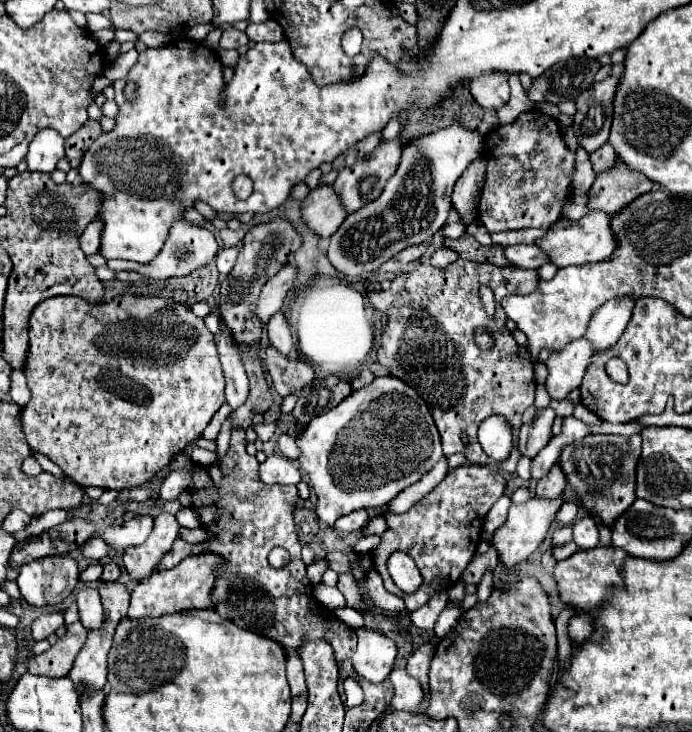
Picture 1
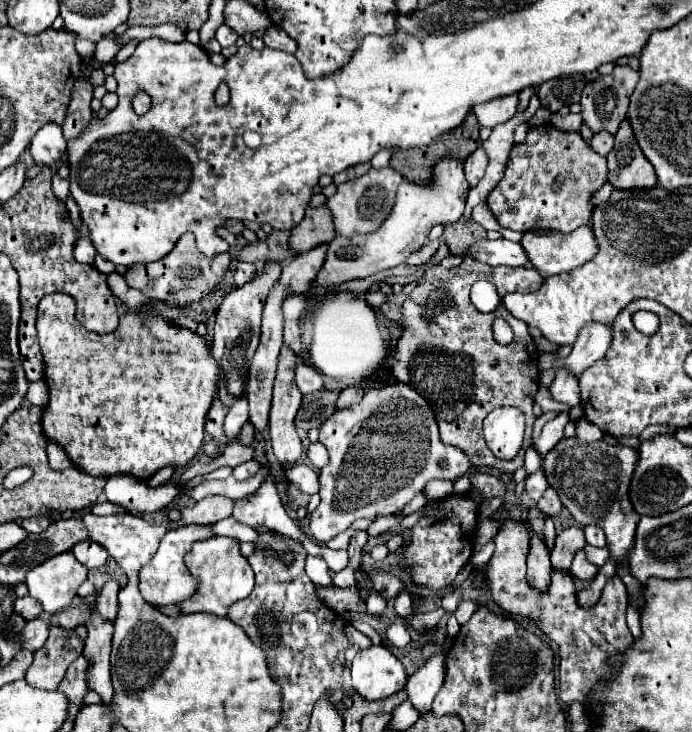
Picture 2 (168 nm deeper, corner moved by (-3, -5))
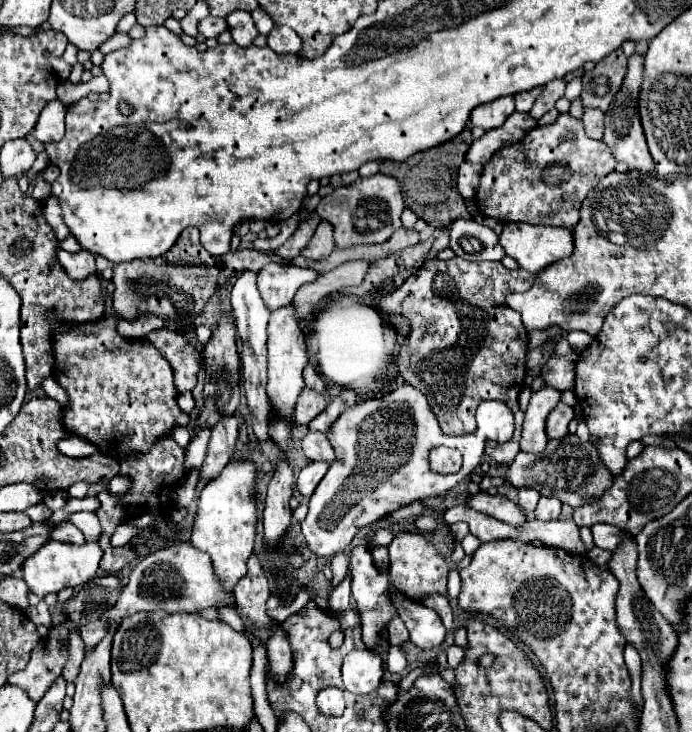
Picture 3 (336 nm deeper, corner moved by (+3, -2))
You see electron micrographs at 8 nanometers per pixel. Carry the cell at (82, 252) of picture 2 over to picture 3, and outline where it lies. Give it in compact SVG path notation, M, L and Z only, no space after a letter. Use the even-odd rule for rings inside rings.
M58 247L56 257L58 257L58 263L64 267L64 271L76 281L82 281L90 275L96 275L96 259L88 251L68 253L68 251Z

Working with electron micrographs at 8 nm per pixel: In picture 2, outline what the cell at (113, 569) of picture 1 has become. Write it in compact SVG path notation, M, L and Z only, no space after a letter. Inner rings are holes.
M108 580L104 584L104 588L98 592L98 606L96 606L96 612L102 616L102 618L108 618L108 620L114 620L116 614L118 614L118 592L120 592L120 584L116 580Z

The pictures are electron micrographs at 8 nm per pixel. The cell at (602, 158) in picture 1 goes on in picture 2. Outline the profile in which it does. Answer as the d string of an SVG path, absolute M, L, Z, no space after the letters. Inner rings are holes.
M594 134L592 142L590 142L592 150L600 156L608 156L612 146L614 146L614 136L612 134Z

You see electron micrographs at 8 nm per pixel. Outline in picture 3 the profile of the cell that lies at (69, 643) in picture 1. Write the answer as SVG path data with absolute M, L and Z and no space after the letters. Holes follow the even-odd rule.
M54 625L48 637L44 637L34 649L34 655L26 669L10 675L8 683L24 689L34 701L42 699L42 695L50 689L50 683L60 677L62 667L66 663L66 653L58 649L60 637L66 637L66 631L60 625Z

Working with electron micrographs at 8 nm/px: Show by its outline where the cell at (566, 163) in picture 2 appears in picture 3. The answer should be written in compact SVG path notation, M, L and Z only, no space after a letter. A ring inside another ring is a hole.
M560 113L552 125L534 127L520 143L502 147L490 163L484 165L480 187L476 191L478 209L498 221L520 221L530 225L574 227L580 205L598 181L614 171L616 159L610 149L584 133L580 119Z

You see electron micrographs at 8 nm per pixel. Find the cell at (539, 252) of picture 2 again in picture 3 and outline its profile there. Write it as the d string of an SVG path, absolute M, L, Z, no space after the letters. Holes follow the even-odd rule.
M504 223L504 229L500 233L498 243L506 251L508 257L512 257L520 269L526 269L530 273L540 273L550 263L566 257L574 249L574 239L570 229L560 227L544 227L544 225L526 225L526 223Z

